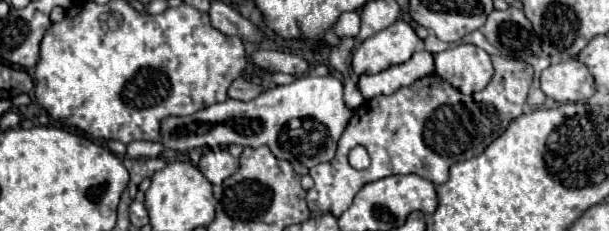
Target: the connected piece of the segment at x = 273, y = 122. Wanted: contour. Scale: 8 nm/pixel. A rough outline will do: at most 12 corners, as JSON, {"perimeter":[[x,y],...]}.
{"perimeter":[[329,71],[165,118],[173,150],[263,146],[313,168],[351,118]]}

